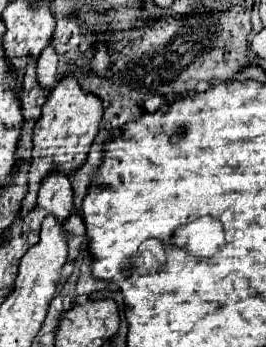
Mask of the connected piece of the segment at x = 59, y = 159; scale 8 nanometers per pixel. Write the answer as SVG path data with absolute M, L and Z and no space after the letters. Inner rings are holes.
M67 74L57 82L57 86L47 96L47 102L43 104L41 118L37 120L33 130L33 160L29 170L29 192L21 202L23 212L35 208L35 196L41 176L47 176L51 168L63 168L63 172L73 172L85 162L89 146L97 136L101 114L101 98L95 94L87 94L75 74Z

